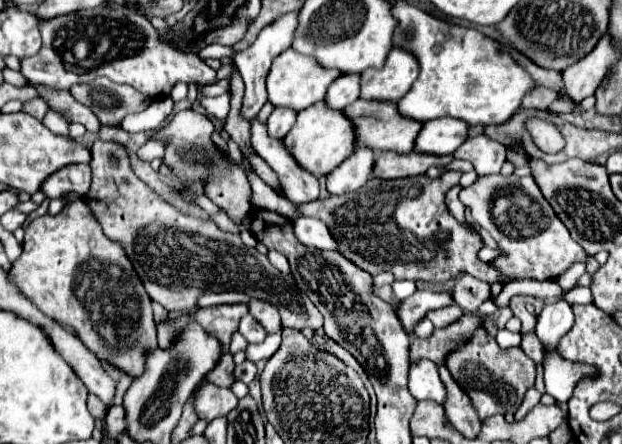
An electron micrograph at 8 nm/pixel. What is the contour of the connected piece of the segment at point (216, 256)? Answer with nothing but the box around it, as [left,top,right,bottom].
[83,140,323,330]

